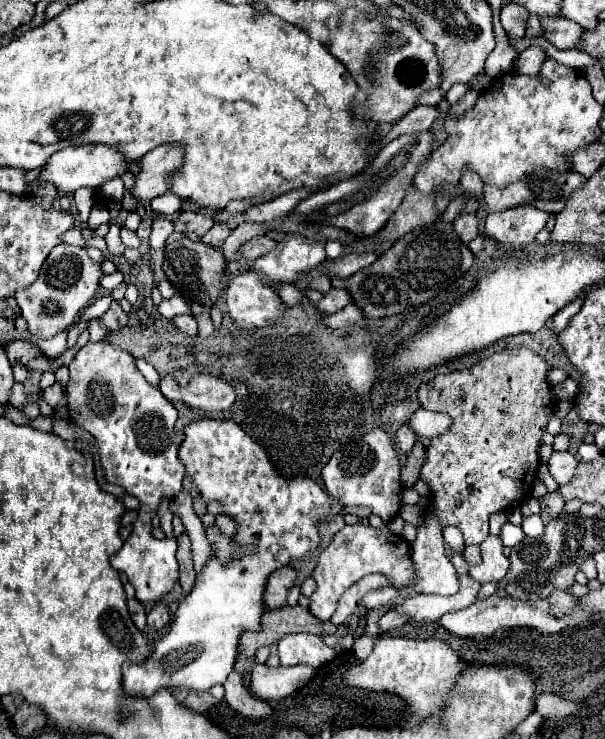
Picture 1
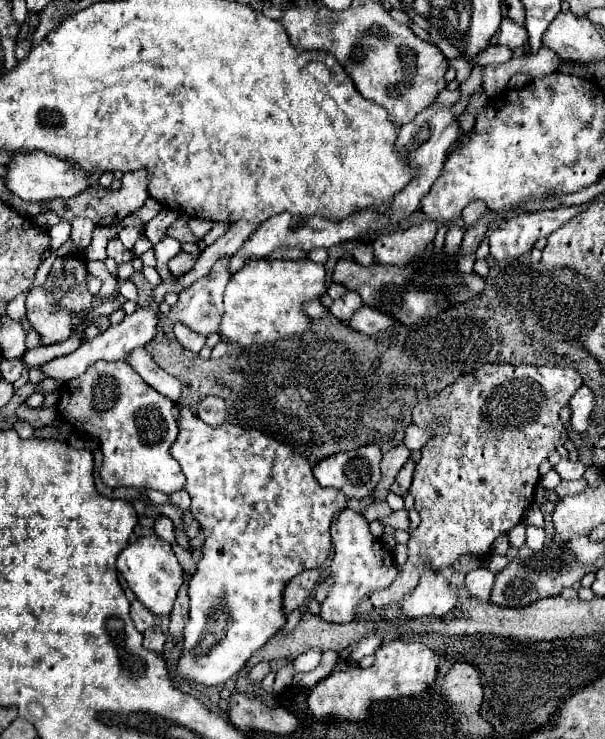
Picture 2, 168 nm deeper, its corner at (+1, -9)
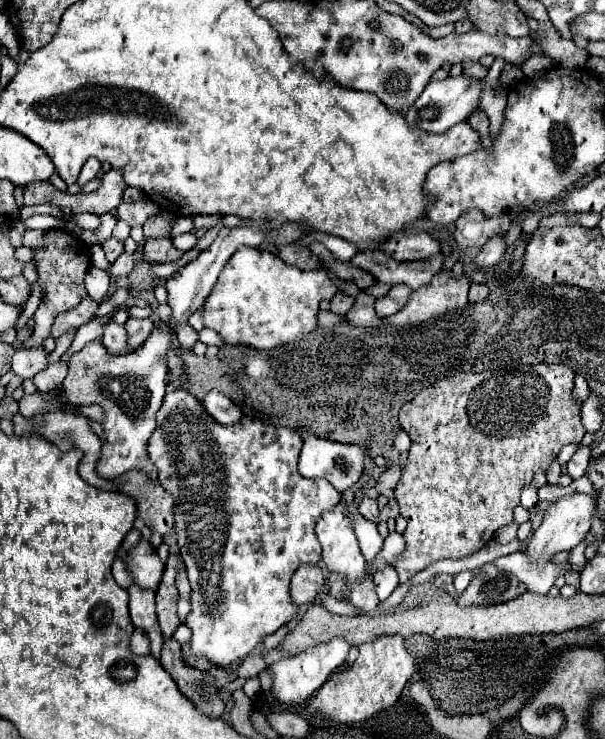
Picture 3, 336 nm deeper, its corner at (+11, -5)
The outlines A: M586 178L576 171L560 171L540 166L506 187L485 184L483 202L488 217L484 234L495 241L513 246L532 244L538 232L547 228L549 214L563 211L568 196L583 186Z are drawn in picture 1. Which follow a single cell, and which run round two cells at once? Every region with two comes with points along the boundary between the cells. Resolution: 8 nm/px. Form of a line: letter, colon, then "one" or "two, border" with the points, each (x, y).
A: two, border (549, 213), (536, 206), (523, 204), (510, 206), (488, 214)

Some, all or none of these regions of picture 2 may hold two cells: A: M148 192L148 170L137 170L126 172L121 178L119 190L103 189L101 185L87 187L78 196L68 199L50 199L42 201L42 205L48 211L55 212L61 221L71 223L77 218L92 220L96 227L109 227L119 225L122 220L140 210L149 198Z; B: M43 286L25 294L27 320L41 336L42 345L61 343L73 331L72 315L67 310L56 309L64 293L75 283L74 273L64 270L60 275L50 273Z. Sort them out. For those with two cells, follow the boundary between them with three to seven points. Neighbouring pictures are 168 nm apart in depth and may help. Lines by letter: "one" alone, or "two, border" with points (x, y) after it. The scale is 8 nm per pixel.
A: one
B: one

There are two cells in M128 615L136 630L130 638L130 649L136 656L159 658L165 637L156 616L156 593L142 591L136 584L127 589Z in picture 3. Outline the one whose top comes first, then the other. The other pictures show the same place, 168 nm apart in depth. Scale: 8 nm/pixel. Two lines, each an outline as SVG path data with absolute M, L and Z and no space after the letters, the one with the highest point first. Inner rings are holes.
M136 584L127 589L128 615L134 628L143 630L151 642L150 655L159 658L165 637L156 616L156 593L142 591Z
M134 630L130 638L130 649L136 656L150 655L151 642L145 631Z

